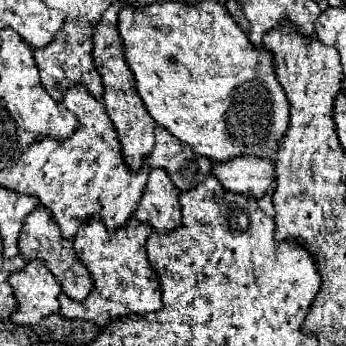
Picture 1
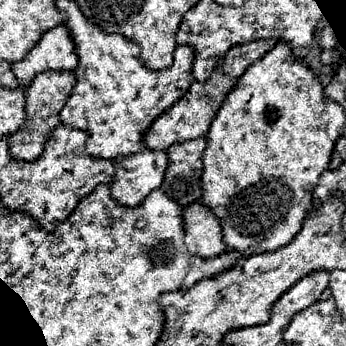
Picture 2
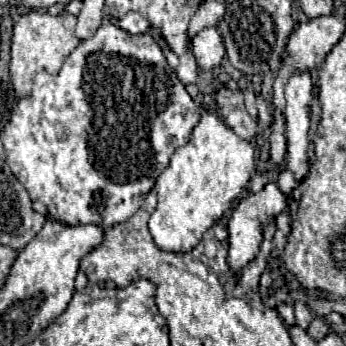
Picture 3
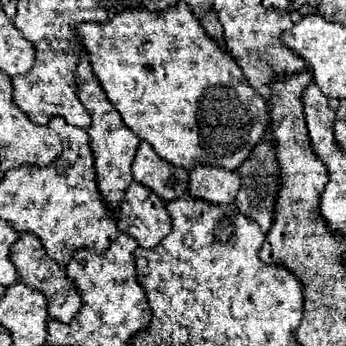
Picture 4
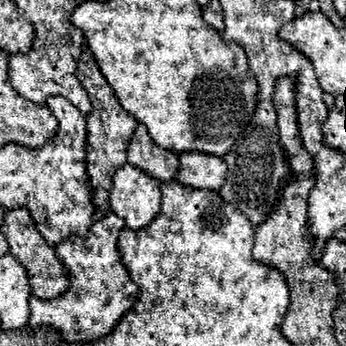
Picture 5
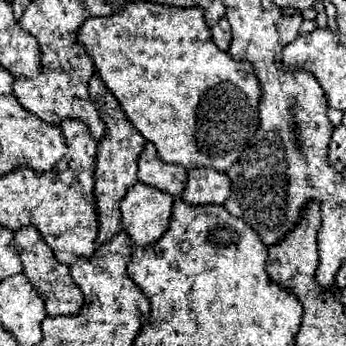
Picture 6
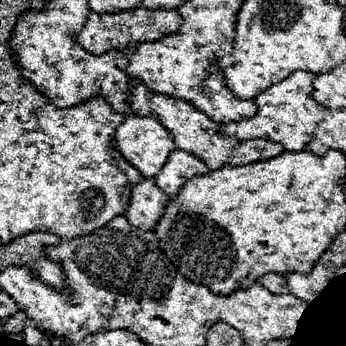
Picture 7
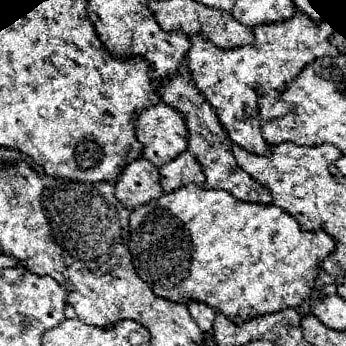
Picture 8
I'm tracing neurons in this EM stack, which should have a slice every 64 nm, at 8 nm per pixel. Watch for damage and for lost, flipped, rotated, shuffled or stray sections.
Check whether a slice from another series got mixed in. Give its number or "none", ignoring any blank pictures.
3

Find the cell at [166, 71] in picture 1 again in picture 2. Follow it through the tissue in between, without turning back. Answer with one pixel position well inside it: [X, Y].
[273, 138]

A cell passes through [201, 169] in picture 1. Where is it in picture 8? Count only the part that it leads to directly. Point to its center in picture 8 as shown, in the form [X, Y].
[184, 169]

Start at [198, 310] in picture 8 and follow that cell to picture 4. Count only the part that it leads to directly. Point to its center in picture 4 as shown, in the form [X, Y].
[214, 29]

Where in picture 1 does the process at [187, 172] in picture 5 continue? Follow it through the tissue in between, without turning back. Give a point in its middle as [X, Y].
[249, 177]

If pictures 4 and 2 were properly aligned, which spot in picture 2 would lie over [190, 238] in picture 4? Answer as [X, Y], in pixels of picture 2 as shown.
[138, 228]

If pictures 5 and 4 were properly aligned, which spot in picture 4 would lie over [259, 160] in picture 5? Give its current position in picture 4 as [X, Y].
[266, 173]

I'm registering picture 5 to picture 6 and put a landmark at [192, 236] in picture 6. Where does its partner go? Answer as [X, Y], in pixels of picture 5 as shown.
[179, 222]

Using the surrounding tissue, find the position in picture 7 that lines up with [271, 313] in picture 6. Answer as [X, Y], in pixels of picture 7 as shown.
[5, 219]

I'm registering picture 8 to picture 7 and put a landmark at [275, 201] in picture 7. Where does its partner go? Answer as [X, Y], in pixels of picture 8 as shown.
[247, 248]

